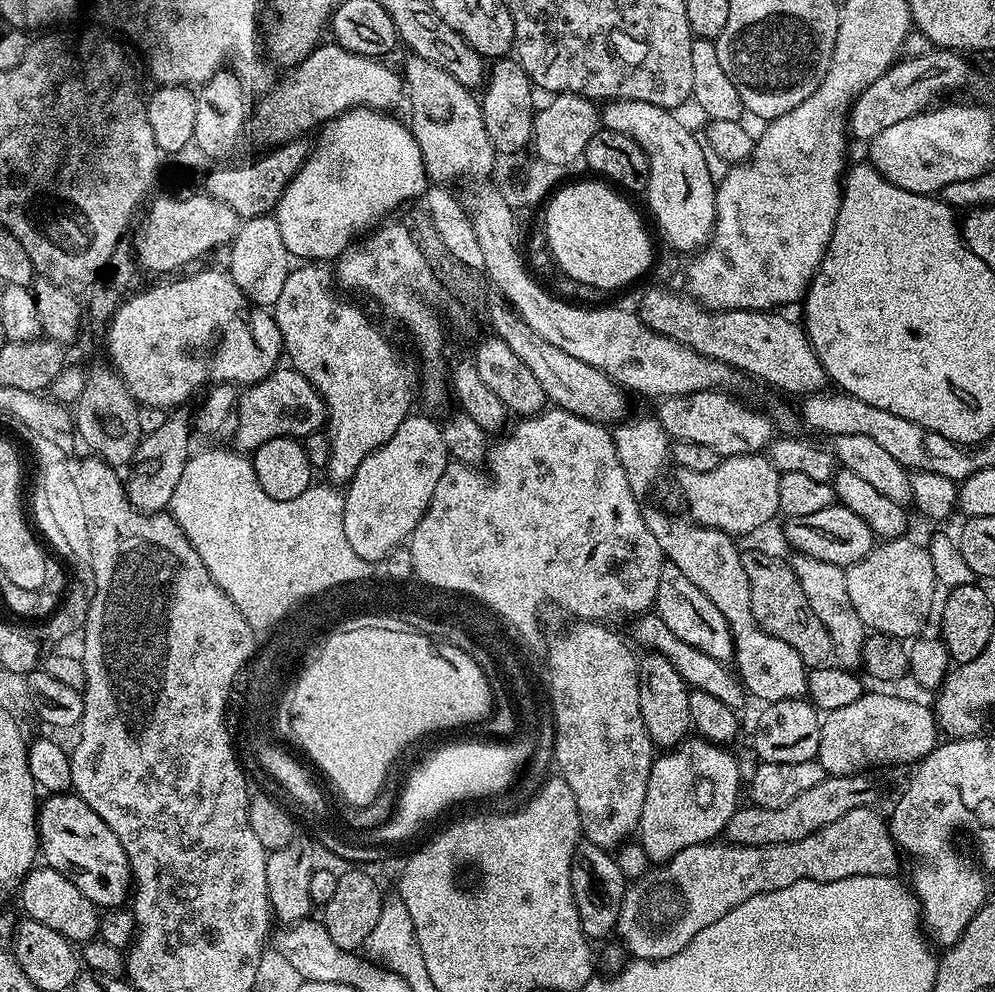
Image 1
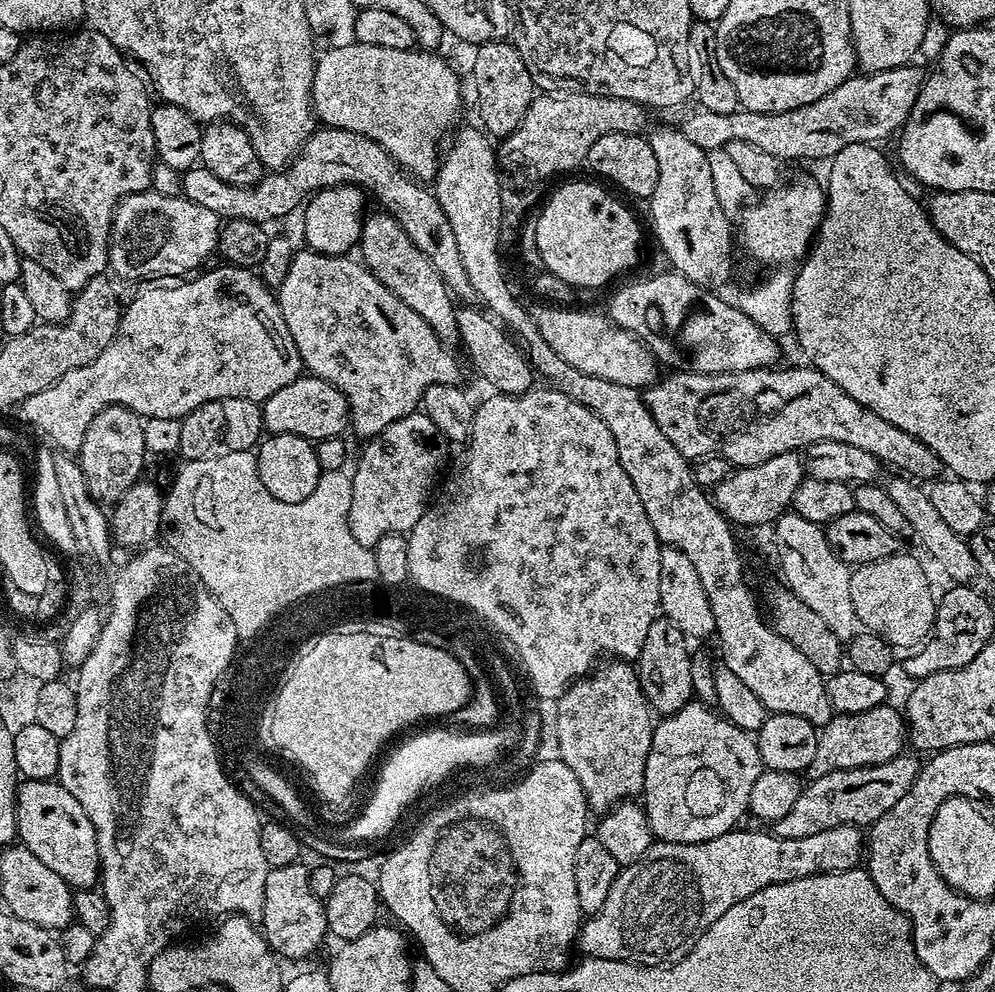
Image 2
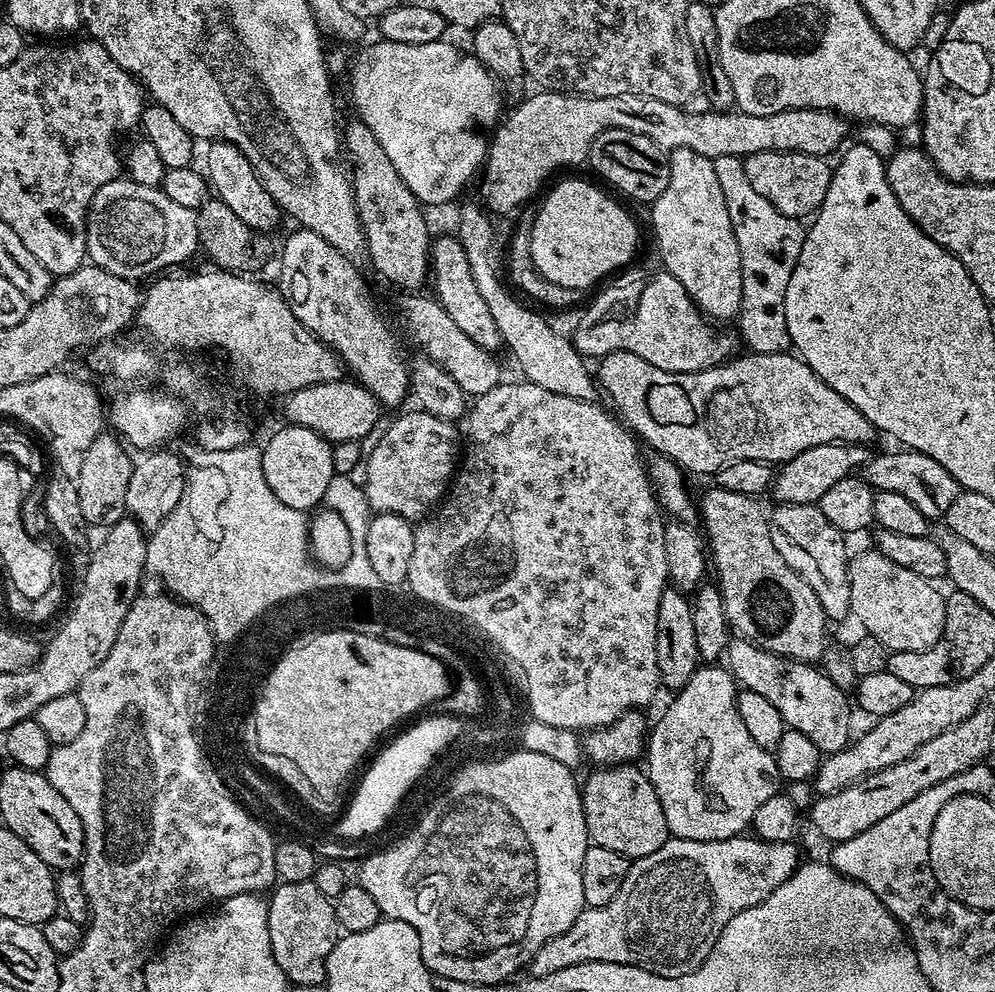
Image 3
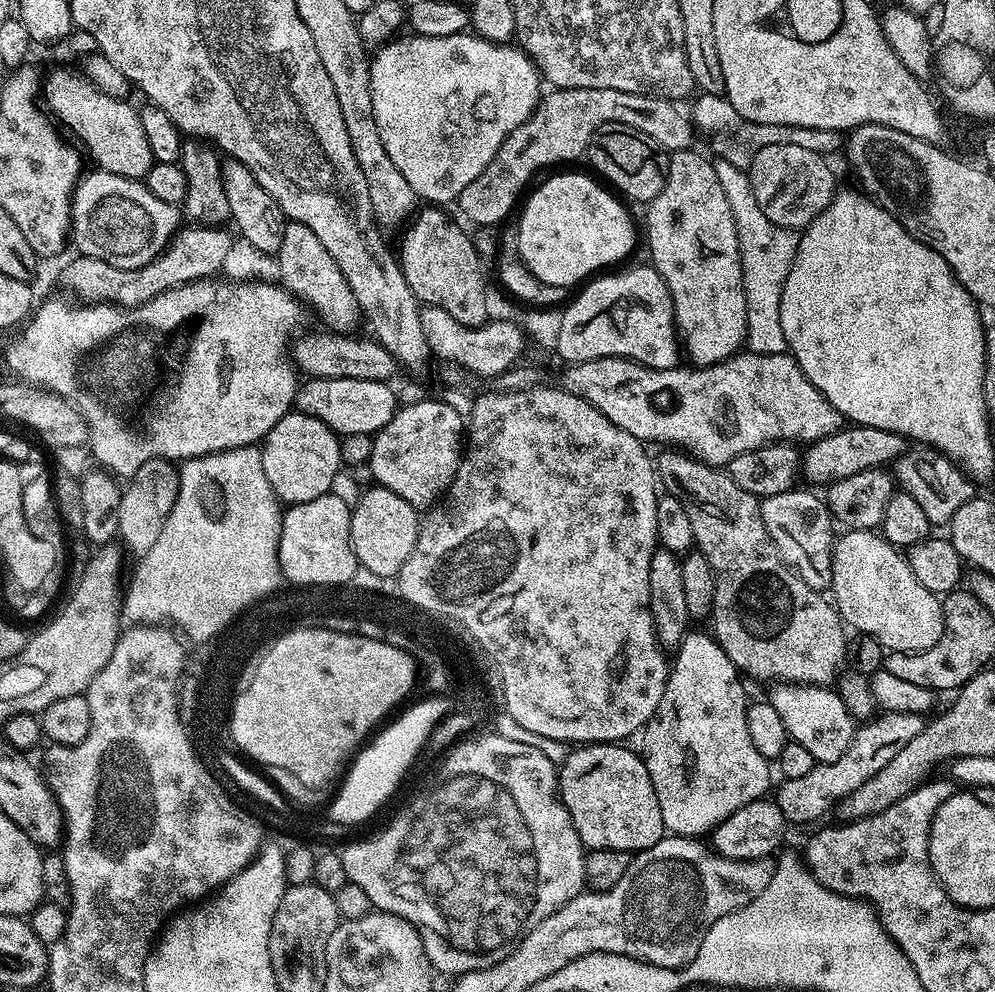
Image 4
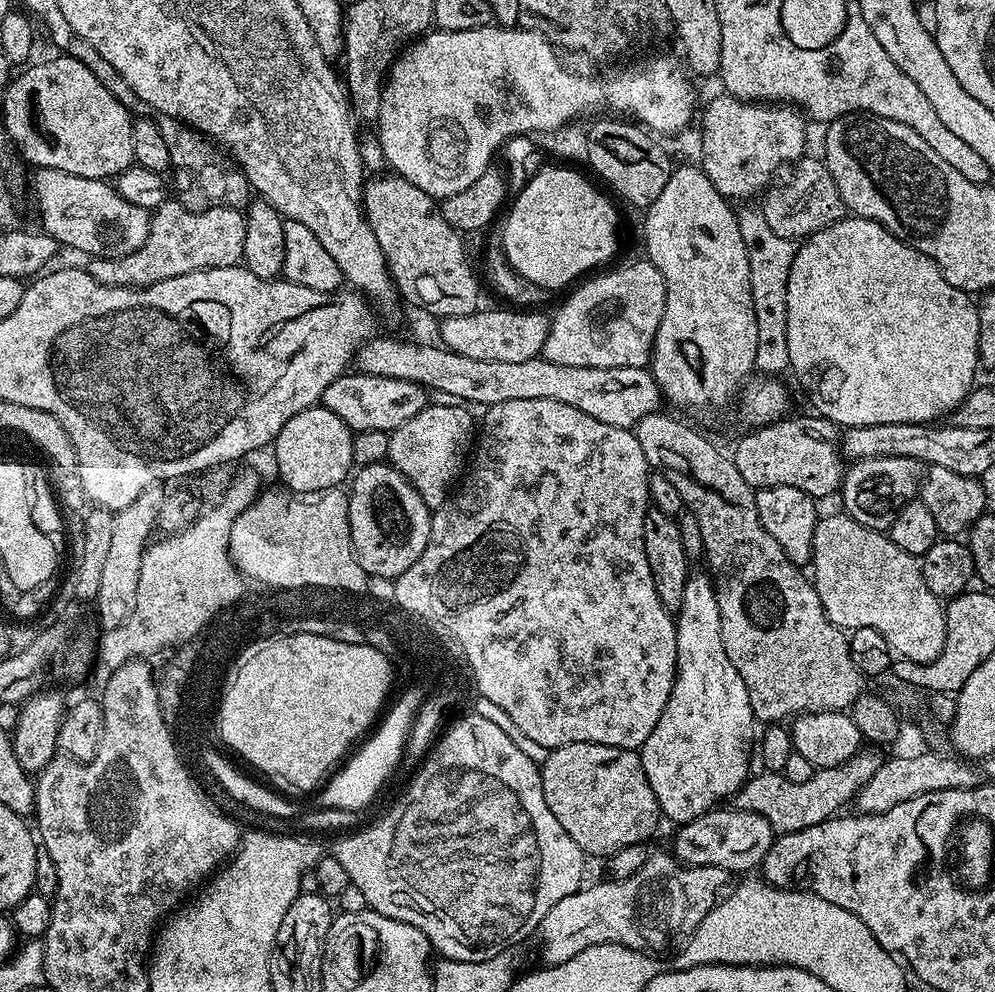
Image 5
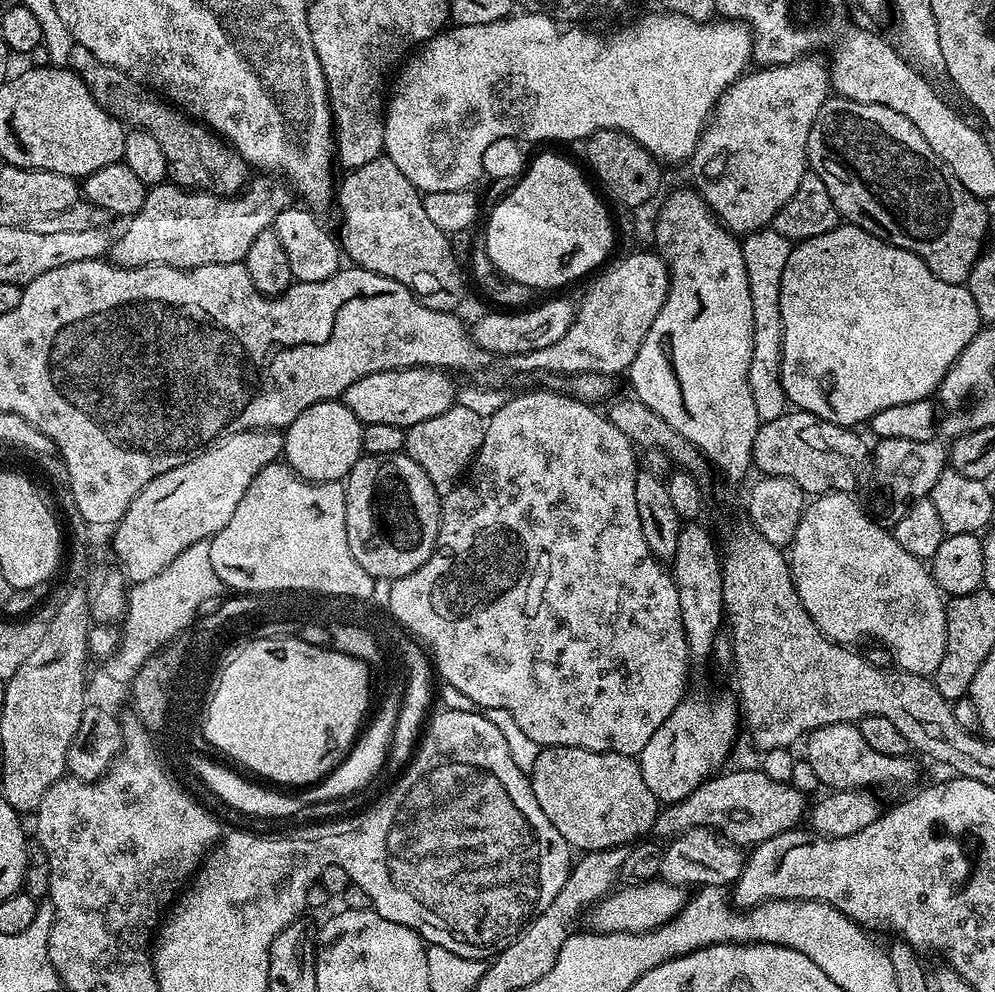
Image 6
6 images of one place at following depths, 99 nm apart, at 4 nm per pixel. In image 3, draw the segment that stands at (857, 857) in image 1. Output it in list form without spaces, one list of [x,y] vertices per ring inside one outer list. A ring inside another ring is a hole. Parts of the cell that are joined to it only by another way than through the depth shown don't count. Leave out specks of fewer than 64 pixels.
[[[741,834],[739,836],[731,836],[725,840],[677,840],[669,838],[664,844],[658,846],[658,850],[653,853],[646,853],[635,857],[629,863],[628,872],[620,879],[618,890],[614,894],[614,898],[610,898],[610,902],[606,902],[597,908],[585,907],[576,913],[571,925],[564,931],[557,933],[556,936],[549,936],[543,944],[535,949],[536,957],[532,960],[532,972],[537,975],[544,975],[553,972],[558,968],[566,966],[574,966],[575,964],[584,964],[590,962],[614,962],[615,964],[629,964],[630,966],[638,966],[639,968],[650,968],[653,970],[676,970],[684,964],[696,952],[696,947],[707,941],[727,920],[734,914],[738,914],[743,908],[754,906],[758,901],[764,900],[770,895],[775,888],[780,886],[782,882],[795,872],[801,863],[802,857],[796,853],[795,843],[792,840],[762,840],[752,834]]]

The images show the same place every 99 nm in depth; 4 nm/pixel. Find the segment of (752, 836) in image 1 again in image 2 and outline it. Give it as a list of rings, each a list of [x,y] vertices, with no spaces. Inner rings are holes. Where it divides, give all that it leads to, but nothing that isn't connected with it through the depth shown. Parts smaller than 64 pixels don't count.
[[[901,754],[888,762],[866,768],[838,770],[805,783],[794,807],[771,825],[772,835],[778,838],[810,838],[810,834],[822,834],[822,830],[834,830],[834,826],[871,826],[908,793],[910,786],[914,786],[922,764],[919,759],[915,760],[915,755],[912,756]]]

